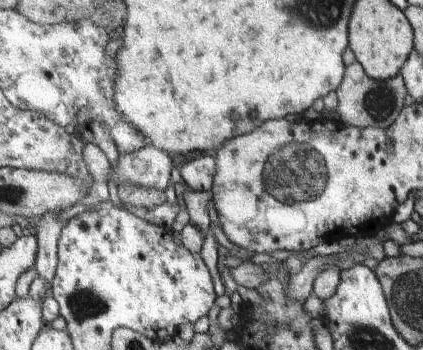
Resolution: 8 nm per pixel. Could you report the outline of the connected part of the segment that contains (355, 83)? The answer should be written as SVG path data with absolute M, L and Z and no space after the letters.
M355 61L348 66L344 82L336 91L338 97L338 119L345 125L359 129L378 127L387 129L400 115L407 90L400 74L387 81L375 81L365 73L364 67Z

